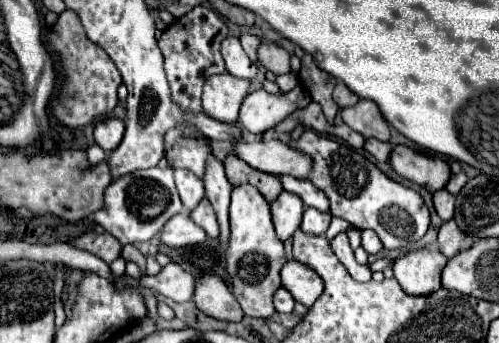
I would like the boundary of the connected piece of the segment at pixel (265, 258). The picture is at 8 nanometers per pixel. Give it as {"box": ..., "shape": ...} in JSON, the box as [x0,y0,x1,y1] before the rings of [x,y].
{"box":[227,185,287,319],"shape":[[[251,185],[235,187],[233,193],[231,193],[229,225],[231,225],[231,233],[229,233],[229,247],[227,247],[227,273],[231,277],[231,293],[235,295],[235,299],[239,301],[243,313],[247,317],[271,319],[271,315],[275,313],[273,295],[281,287],[280,271],[287,262],[287,257],[283,243],[275,235],[275,229],[273,229],[273,223],[271,223],[271,217],[269,217],[269,203]]]}

